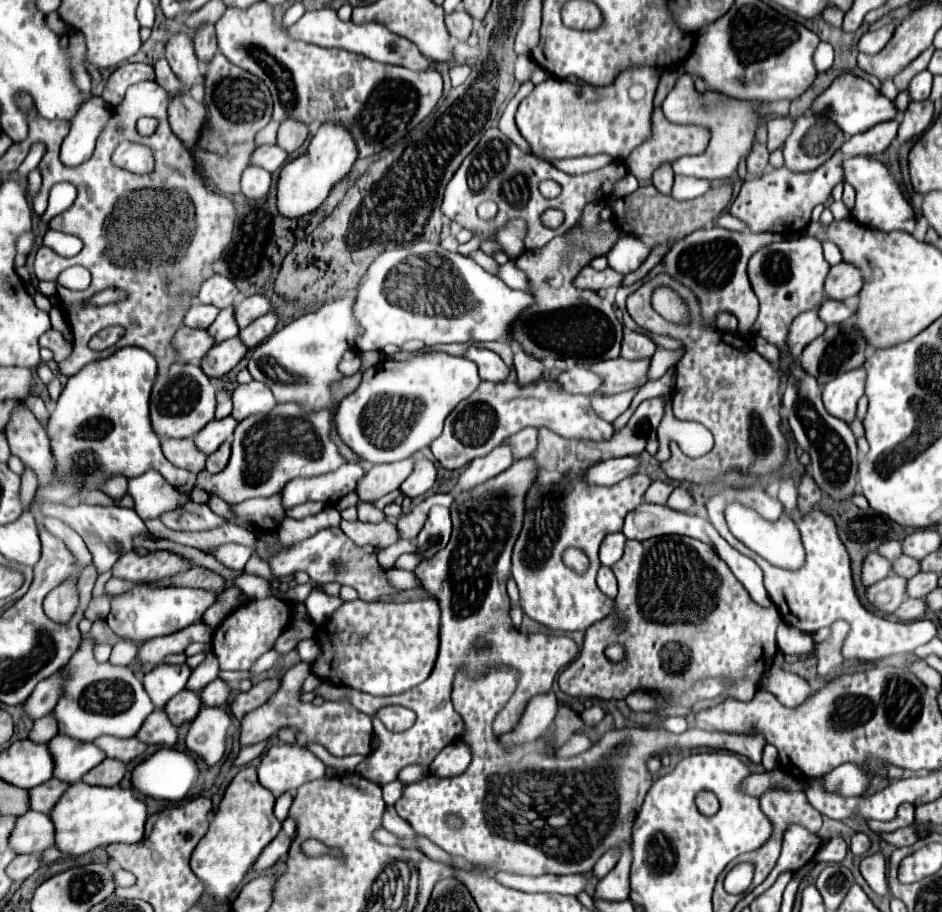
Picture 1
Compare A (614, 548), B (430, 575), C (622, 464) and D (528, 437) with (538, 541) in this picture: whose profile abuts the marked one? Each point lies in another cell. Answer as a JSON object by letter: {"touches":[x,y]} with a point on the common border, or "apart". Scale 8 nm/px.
{"A":{"touches":[603,539]},"B":{"touches":[523,514]},"C":{"touches":[604,460]},"D":{"touches":[537,441]}}

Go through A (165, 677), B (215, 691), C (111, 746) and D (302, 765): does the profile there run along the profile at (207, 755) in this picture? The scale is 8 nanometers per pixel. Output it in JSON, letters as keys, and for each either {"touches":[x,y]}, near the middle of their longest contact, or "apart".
{"A":"apart","B":{"touches":[214,706]},"C":"apart","D":"apart"}

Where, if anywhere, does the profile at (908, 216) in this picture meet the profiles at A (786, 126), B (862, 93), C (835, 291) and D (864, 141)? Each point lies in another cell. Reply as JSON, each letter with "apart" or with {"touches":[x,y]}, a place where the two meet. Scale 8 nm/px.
{"A":"apart","B":"apart","C":"apart","D":{"touches":[860,154]}}

